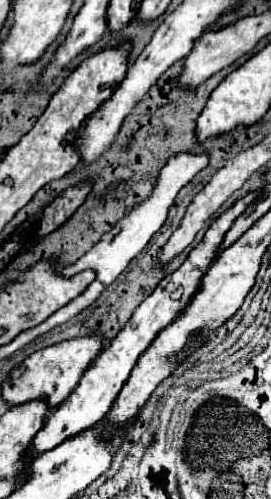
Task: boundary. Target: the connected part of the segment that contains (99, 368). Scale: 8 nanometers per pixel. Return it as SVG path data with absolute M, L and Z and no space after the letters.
M255 191L249 193L245 199L237 201L231 209L227 209L219 219L215 219L211 223L211 227L207 229L205 237L201 239L201 243L197 243L191 253L187 255L187 259L183 261L183 265L173 271L171 275L167 275L159 287L133 311L131 319L125 323L125 327L117 333L117 337L99 353L99 357L95 357L95 361L87 367L87 371L83 373L79 385L71 391L71 397L67 397L63 401L63 405L59 405L59 409L53 409L51 415L45 417L45 423L41 427L41 431L35 435L35 441L31 443L31 447L25 451L27 457L37 457L39 453L51 451L57 445L61 445L65 439L71 439L83 431L93 429L101 419L105 419L107 411L111 409L115 397L119 395L123 383L127 381L127 377L131 375L131 369L135 367L137 359L141 357L143 349L147 349L147 345L151 345L151 341L157 337L159 329L163 329L163 325L169 325L175 317L179 317L179 313L183 311L183 305L187 305L187 301L191 299L191 293L195 293L195 289L199 289L199 281L203 279L203 273L209 269L209 265L215 259L215 253L227 233L227 229L233 225L233 221L243 213L243 209L255 199Z

